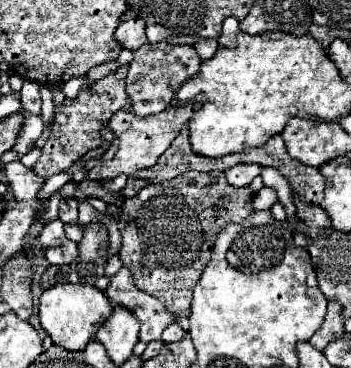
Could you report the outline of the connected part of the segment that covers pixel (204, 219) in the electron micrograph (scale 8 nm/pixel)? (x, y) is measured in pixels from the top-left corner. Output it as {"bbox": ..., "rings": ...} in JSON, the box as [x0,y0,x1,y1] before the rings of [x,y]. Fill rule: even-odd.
{"bbox":[119,171,253,315],"rings":[[[189,171],[175,179],[169,179],[169,181],[157,183],[157,185],[147,185],[135,197],[125,199],[123,215],[119,221],[119,231],[121,231],[121,239],[123,239],[121,261],[123,261],[123,265],[127,265],[131,269],[135,285],[141,291],[157,297],[165,305],[165,309],[169,309],[171,313],[189,315],[193,287],[197,285],[205,265],[209,263],[209,257],[213,253],[213,241],[217,239],[217,233],[221,233],[221,229],[225,225],[241,223],[245,217],[249,217],[253,213],[251,197],[253,197],[253,193],[249,189],[231,187],[227,183],[223,171],[211,171],[211,173]]]}

